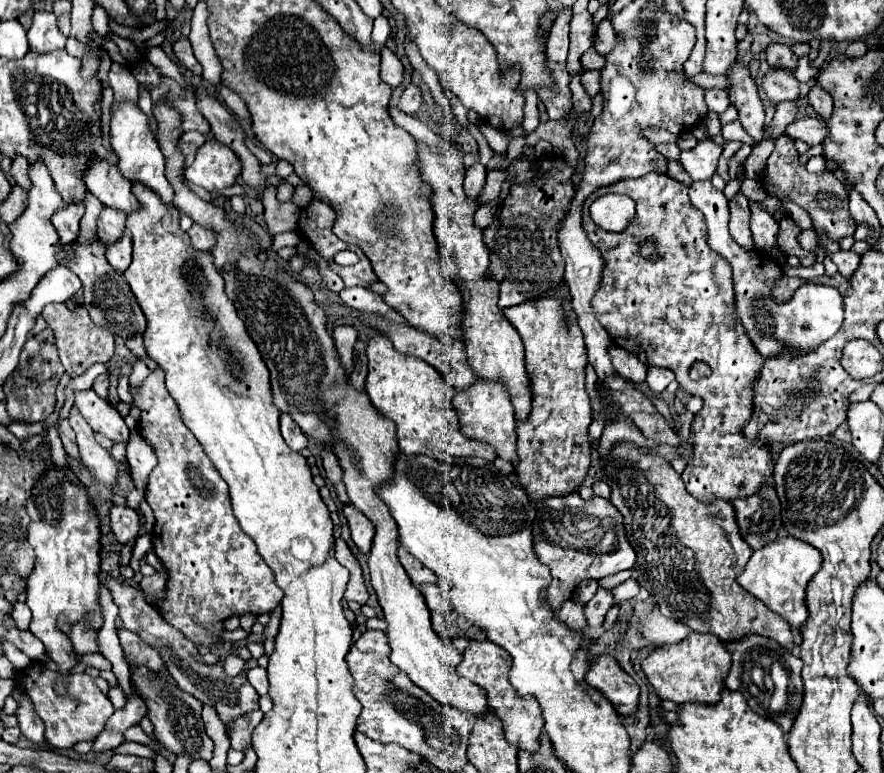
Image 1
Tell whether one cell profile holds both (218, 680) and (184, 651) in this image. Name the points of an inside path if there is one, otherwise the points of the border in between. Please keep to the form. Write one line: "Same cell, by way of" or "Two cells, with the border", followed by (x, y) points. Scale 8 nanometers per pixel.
Same cell, by way of (195, 677)

